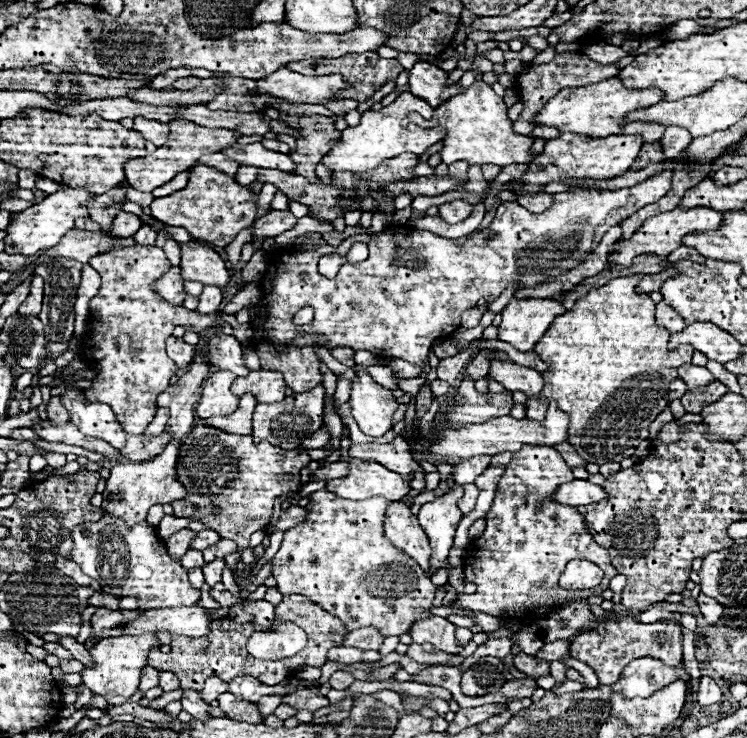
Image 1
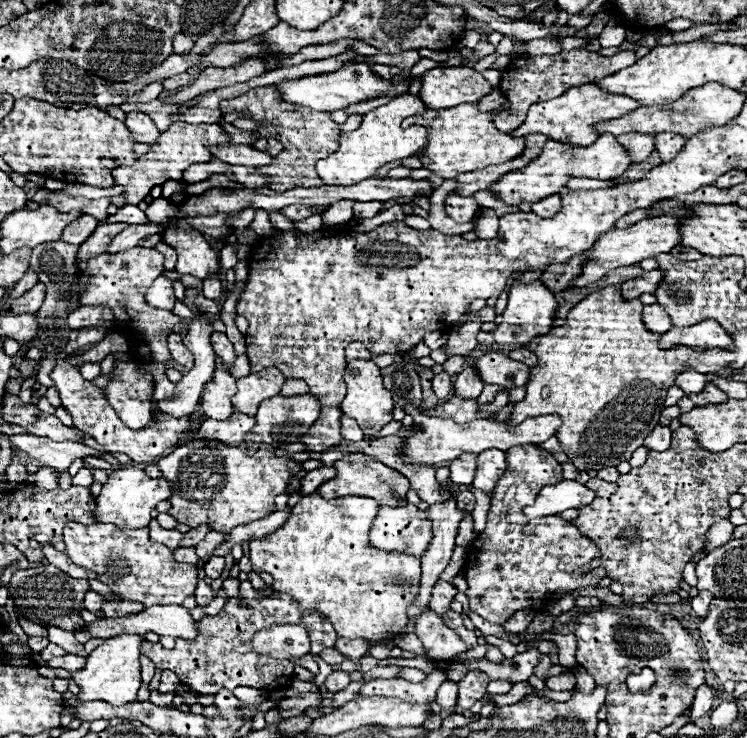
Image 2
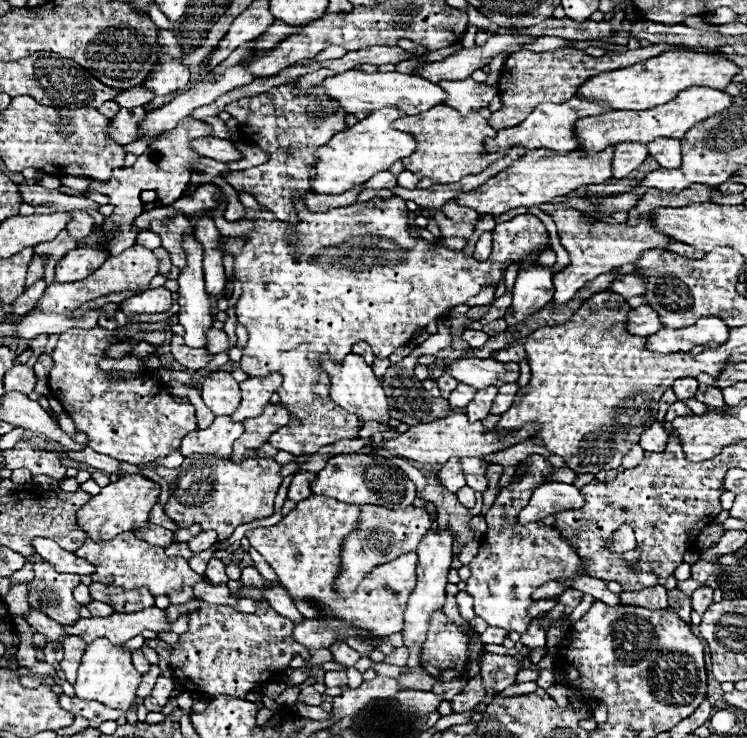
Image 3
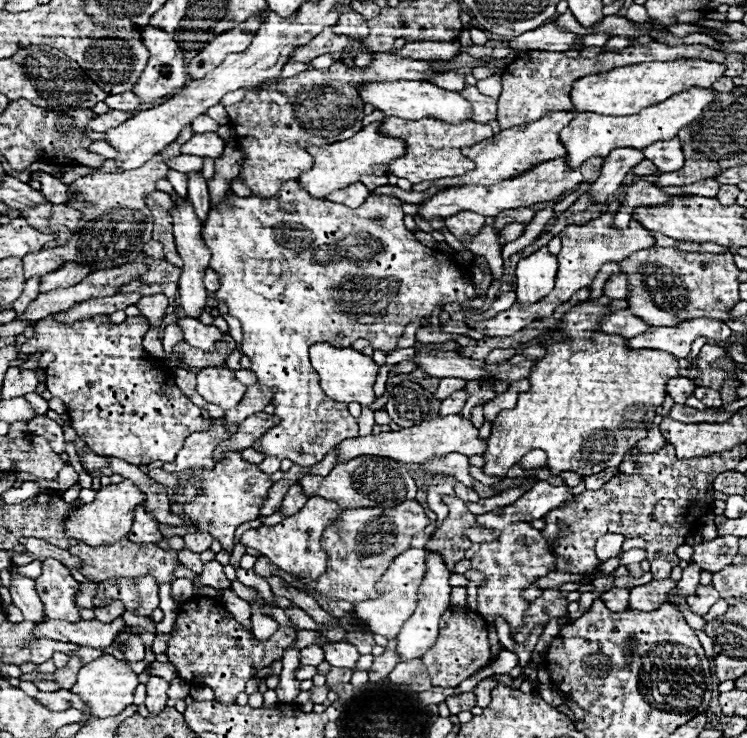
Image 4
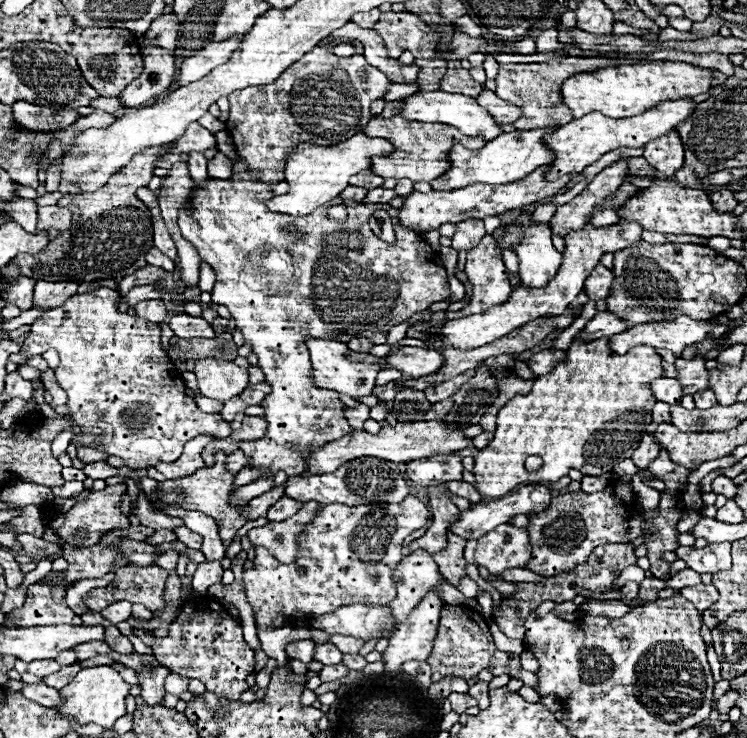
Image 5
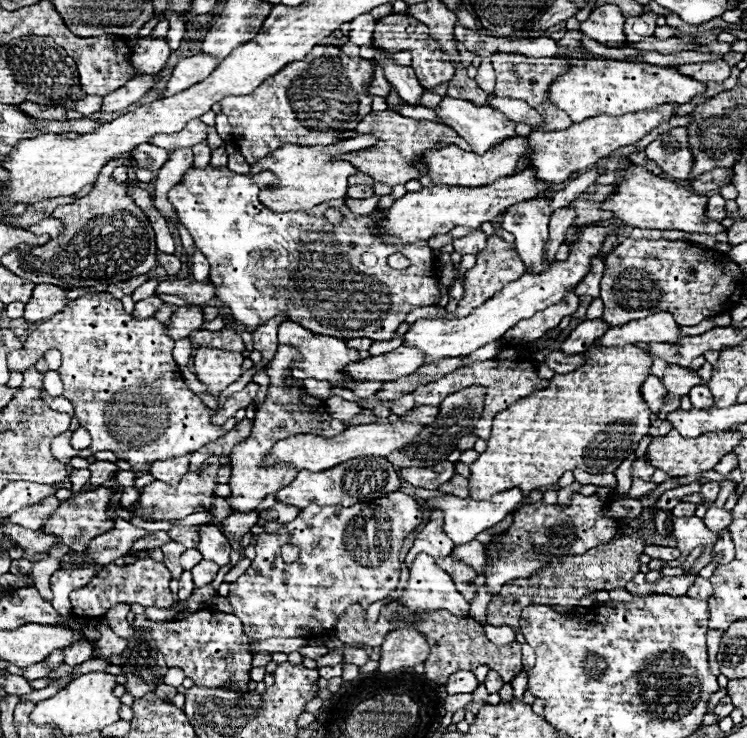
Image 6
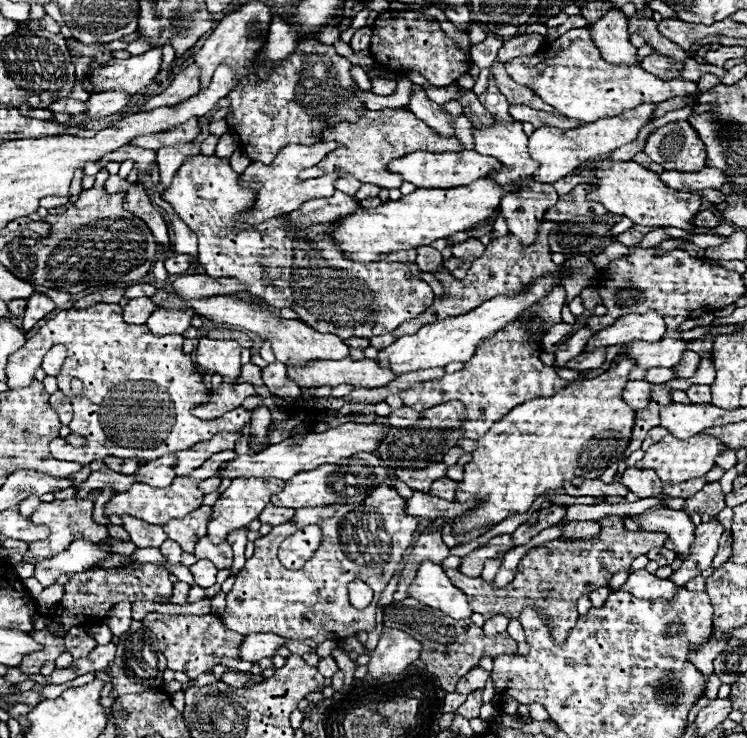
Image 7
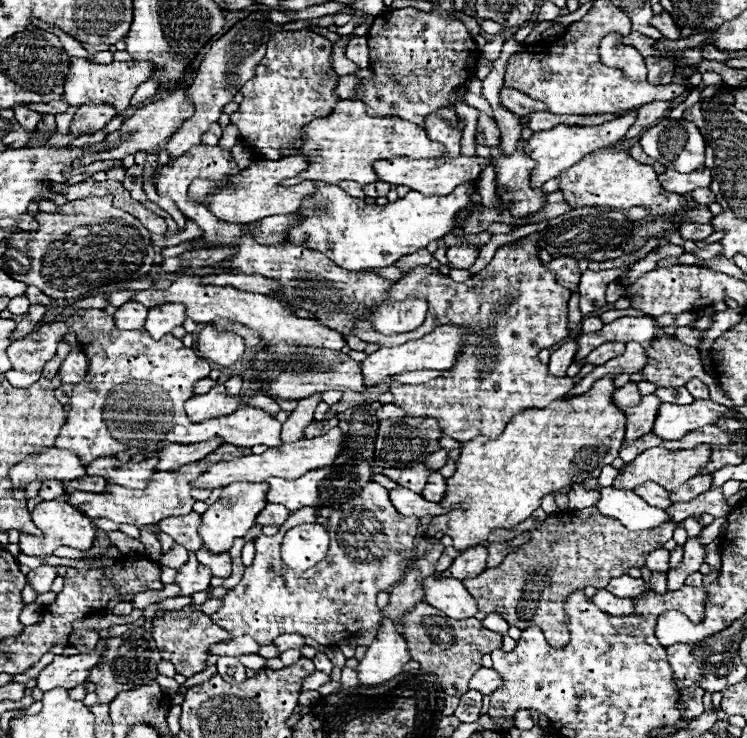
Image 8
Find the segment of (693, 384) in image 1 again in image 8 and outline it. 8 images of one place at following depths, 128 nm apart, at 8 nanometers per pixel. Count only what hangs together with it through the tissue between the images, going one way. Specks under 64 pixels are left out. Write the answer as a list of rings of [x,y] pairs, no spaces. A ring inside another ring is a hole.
[[[628,382],[626,386],[622,386],[620,390],[616,390],[612,394],[612,402],[618,406],[618,408],[626,408],[626,406],[632,406],[632,404],[640,404],[640,392],[636,388],[636,382]]]

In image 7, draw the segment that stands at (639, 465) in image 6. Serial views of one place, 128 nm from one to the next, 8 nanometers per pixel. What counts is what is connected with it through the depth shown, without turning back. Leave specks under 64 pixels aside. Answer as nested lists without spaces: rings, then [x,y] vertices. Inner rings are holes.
[[[628,468],[622,478],[620,478],[622,484],[626,484],[638,498],[652,498],[652,496],[658,496],[662,494],[662,486],[660,484],[660,478],[654,474],[654,472],[640,472],[638,468]]]

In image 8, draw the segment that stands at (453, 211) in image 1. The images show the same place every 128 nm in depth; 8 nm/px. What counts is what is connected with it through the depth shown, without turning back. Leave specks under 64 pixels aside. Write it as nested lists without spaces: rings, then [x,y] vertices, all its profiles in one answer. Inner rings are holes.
[[[452,246],[448,248],[446,252],[446,258],[448,258],[448,266],[450,268],[460,268],[460,270],[468,270],[474,260],[476,260],[476,252],[472,248],[466,248],[466,246]]]

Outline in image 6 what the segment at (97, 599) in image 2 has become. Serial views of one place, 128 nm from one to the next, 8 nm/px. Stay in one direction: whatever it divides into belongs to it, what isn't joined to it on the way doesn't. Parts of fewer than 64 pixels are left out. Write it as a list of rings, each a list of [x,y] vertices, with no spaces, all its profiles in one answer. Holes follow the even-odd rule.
[[[118,604],[116,608],[110,608],[104,616],[108,626],[122,638],[128,638],[130,634],[134,634],[132,626],[126,622],[128,614],[130,614],[130,604]]]

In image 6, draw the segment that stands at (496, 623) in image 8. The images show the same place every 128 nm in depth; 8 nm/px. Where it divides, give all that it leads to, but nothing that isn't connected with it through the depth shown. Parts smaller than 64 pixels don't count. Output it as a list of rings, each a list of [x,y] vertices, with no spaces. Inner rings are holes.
[[[486,624],[486,626],[484,626],[484,632],[486,632],[486,636],[488,636],[494,644],[500,644],[500,646],[510,644],[510,642],[516,640],[510,626],[492,626],[492,624]]]

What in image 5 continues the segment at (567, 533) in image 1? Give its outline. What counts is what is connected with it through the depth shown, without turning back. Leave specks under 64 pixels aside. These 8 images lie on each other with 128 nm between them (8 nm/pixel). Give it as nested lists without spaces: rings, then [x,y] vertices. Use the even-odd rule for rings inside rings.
[[[501,524],[477,540],[476,562],[492,574],[508,568],[524,568],[530,560],[530,548],[526,528]]]

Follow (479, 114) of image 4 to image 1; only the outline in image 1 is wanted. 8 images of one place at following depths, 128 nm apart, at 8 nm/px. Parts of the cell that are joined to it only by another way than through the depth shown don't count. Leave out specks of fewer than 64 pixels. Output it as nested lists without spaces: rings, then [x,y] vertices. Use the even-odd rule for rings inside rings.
[[[416,62],[408,70],[408,78],[410,78],[410,82],[408,82],[410,92],[414,96],[420,96],[422,100],[426,100],[432,108],[438,108],[452,96],[458,96],[466,90],[460,86],[460,82],[448,84],[448,72],[440,70],[434,64],[428,64],[428,62]]]

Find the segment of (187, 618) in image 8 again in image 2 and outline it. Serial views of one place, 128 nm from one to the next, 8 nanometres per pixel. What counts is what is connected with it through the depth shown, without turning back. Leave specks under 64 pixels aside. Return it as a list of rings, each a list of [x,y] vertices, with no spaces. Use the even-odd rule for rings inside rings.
[[[280,594],[278,598],[230,598],[226,606],[215,616],[204,616],[196,622],[196,638],[194,640],[176,640],[176,646],[166,650],[160,643],[144,641],[141,653],[148,656],[160,670],[172,670],[196,694],[218,694],[218,690],[234,690],[236,686],[250,686],[258,690],[276,690],[286,686],[292,680],[294,664],[286,660],[276,660],[270,656],[260,656],[252,648],[252,638],[260,628],[268,628],[274,624],[298,624],[302,622],[308,628],[312,650],[310,654],[316,658],[324,648],[332,648],[336,642],[336,632],[328,620],[324,620],[318,612],[302,616],[298,612],[298,604]]]

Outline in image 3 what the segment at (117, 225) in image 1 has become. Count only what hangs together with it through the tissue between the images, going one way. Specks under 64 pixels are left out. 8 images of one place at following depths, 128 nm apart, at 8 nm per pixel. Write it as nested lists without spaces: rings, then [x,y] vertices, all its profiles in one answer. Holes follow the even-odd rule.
[[[90,246],[76,248],[76,250],[68,252],[66,256],[62,256],[58,260],[56,272],[54,272],[54,280],[60,282],[60,284],[82,280],[92,270],[100,268],[100,264],[104,260],[106,260],[106,252],[104,250],[96,250],[96,248],[90,248]]]

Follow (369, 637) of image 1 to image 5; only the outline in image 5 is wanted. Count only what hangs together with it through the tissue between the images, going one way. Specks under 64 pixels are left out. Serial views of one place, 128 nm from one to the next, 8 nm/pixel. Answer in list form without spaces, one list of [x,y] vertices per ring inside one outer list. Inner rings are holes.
[[[318,644],[314,650],[314,660],[322,662],[324,666],[332,666],[332,664],[340,664],[342,662],[342,652],[334,646],[334,644]]]

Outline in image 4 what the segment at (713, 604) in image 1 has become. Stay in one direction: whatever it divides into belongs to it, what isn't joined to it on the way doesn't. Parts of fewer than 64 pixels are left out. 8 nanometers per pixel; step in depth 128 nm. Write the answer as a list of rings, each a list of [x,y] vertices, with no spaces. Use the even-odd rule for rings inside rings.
[[[700,584],[700,586],[696,588],[696,592],[694,592],[692,596],[688,596],[686,600],[688,600],[688,606],[690,606],[692,612],[704,616],[704,614],[710,610],[710,606],[712,606],[716,600],[720,600],[720,594],[716,592],[716,588],[712,588],[712,586],[702,586],[702,584]]]

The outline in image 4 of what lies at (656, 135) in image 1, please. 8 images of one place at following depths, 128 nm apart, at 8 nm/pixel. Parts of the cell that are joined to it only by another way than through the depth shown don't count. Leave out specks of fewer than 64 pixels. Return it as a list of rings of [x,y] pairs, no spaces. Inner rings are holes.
[[[620,148],[616,152],[610,152],[606,158],[600,176],[590,184],[590,200],[594,204],[604,204],[612,200],[614,192],[622,186],[626,174],[644,160],[642,152],[636,152],[636,148]]]

